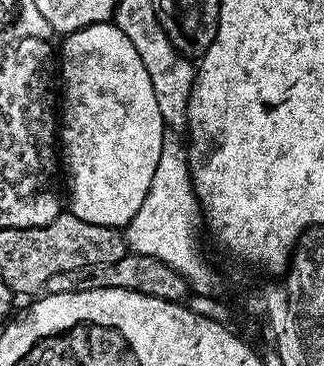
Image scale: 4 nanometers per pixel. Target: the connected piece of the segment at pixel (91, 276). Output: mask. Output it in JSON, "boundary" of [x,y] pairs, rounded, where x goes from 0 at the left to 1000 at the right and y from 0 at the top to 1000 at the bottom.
{"boundary":[[[389,689],[367,719],[318,719],[293,730],[256,730],[244,740],[194,740],[182,751],[157,751],[136,784],[142,803],[241,801],[272,790],[389,790],[441,806],[466,806],[478,817],[515,817],[549,828],[568,825],[586,809],[583,773],[515,719],[494,708],[466,708],[466,697],[429,697]]]}

